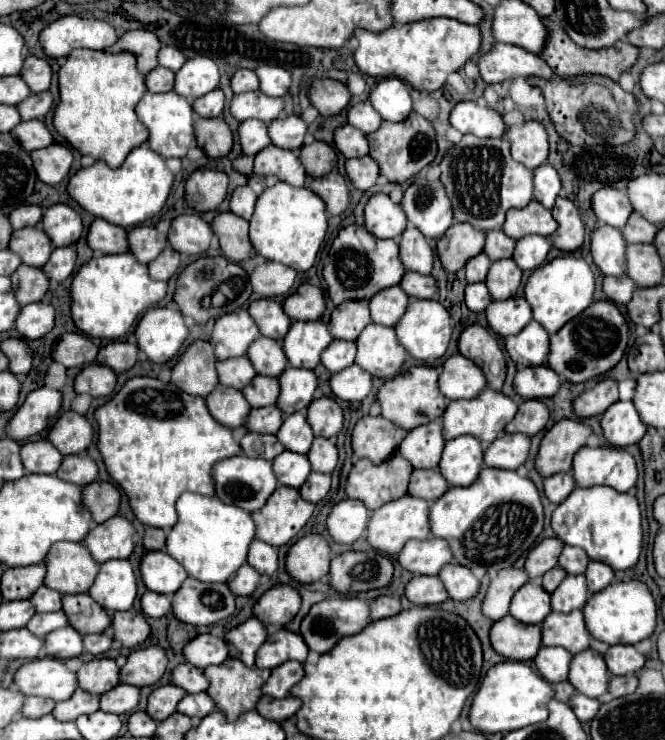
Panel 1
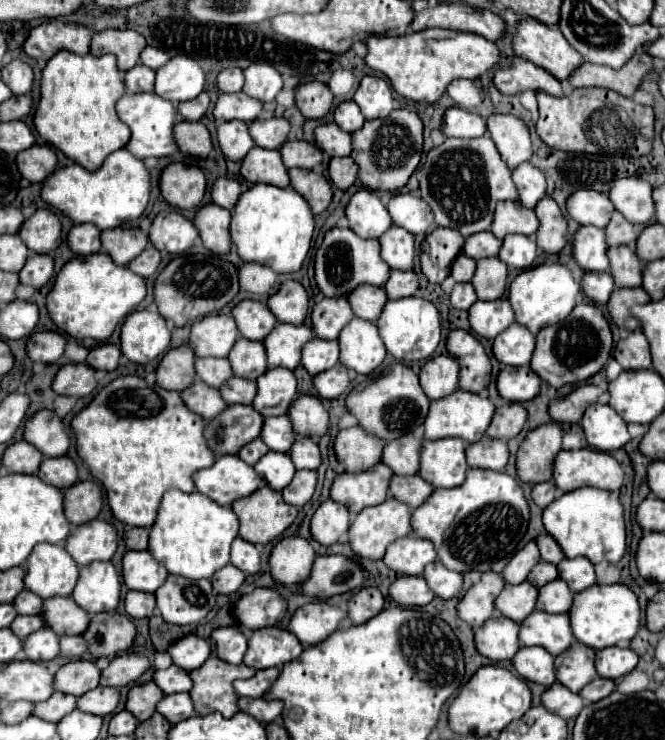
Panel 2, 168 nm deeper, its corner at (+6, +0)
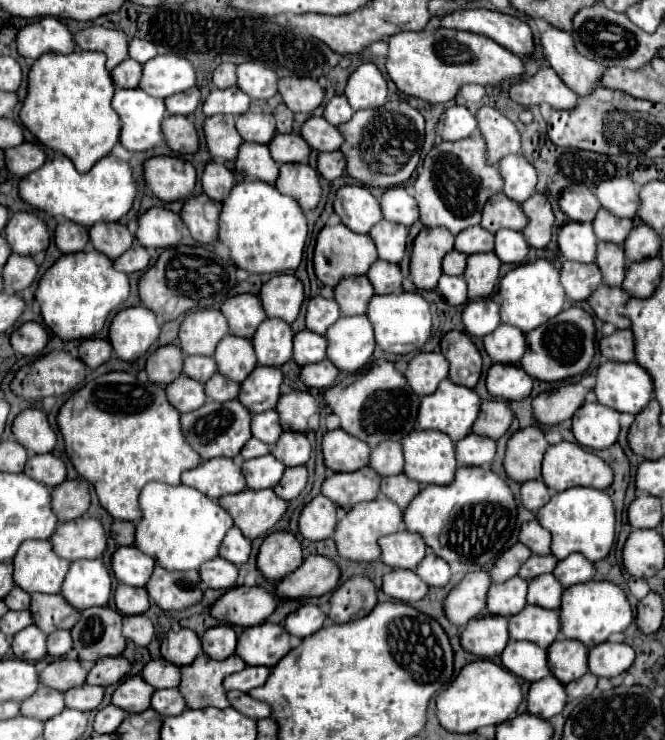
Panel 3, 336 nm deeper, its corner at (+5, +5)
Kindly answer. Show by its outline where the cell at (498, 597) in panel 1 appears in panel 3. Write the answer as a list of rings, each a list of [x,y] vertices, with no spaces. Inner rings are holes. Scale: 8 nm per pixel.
[[[489,572],[467,574],[447,596],[443,608],[451,624],[465,626],[467,620],[479,618],[487,608],[487,592],[491,588]]]

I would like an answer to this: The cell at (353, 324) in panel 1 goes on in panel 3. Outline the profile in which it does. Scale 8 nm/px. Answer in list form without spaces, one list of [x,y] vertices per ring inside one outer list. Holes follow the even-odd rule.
[[[317,296],[317,298],[309,300],[305,320],[307,320],[307,328],[311,332],[317,332],[317,334],[325,336],[327,328],[333,326],[339,318],[341,318],[341,312],[339,312],[339,304],[337,304],[335,298]]]

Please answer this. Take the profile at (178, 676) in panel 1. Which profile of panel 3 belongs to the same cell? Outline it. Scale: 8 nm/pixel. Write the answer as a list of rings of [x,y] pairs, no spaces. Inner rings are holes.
[[[157,658],[145,664],[143,674],[141,674],[153,688],[177,688],[179,680],[181,680],[181,668]]]

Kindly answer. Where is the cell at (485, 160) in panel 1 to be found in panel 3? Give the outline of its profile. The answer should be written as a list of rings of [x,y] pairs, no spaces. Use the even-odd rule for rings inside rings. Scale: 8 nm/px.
[[[477,132],[469,138],[433,146],[425,156],[417,182],[413,184],[413,196],[419,202],[421,222],[427,228],[443,226],[453,234],[459,234],[465,228],[477,226],[481,222],[481,212],[487,200],[501,192],[503,178],[495,166],[487,164],[487,146],[483,136]]]

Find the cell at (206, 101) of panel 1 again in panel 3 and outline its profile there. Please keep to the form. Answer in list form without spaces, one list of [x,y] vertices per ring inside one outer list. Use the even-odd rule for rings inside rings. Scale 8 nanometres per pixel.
[[[191,88],[189,92],[181,92],[181,94],[175,94],[175,96],[165,98],[167,112],[169,114],[183,114],[183,116],[193,114],[195,108],[199,106],[199,102],[201,102],[199,88]]]

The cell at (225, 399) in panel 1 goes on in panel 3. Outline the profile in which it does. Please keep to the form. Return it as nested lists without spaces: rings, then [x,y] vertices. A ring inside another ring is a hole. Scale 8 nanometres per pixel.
[[[179,376],[175,382],[171,382],[167,388],[169,402],[181,412],[193,412],[195,408],[201,408],[207,402],[207,394],[203,392],[203,382],[191,380],[189,376]]]

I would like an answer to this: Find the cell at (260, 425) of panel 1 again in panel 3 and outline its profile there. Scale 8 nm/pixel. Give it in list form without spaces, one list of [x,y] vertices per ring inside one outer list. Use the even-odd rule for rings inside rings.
[[[231,400],[223,404],[207,402],[199,410],[183,414],[181,424],[183,424],[183,434],[187,442],[193,446],[195,452],[199,452],[203,460],[211,460],[217,456],[235,458],[239,456],[245,442],[251,438],[251,412],[247,412],[247,408],[239,404],[239,400]]]

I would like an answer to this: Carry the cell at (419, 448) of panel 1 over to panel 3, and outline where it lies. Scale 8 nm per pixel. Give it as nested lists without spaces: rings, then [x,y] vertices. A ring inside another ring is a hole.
[[[387,440],[371,452],[369,466],[373,466],[381,476],[395,476],[395,474],[403,472],[403,464],[405,464],[405,460],[403,460],[401,442]]]

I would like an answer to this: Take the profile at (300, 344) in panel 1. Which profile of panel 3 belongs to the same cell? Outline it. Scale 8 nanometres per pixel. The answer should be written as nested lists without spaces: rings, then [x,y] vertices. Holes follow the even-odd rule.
[[[267,318],[253,336],[253,348],[261,366],[283,366],[293,358],[293,328],[277,318]]]

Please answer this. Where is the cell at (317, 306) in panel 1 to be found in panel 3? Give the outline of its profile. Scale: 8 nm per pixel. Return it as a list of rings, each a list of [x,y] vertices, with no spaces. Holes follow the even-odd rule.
[[[273,276],[261,288],[261,304],[269,318],[281,318],[287,324],[295,322],[305,300],[303,284],[295,276]]]

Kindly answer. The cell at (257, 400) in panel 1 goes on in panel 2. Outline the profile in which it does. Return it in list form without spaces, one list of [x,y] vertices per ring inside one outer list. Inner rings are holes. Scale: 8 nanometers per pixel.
[[[230,377],[220,387],[220,395],[228,405],[234,405],[234,403],[250,405],[254,399],[254,393],[256,393],[256,383],[240,379],[240,377]]]

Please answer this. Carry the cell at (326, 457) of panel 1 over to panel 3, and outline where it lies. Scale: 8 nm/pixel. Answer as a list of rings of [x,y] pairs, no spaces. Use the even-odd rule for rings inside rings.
[[[283,432],[273,448],[273,454],[285,466],[301,466],[311,458],[311,444],[301,432]]]

